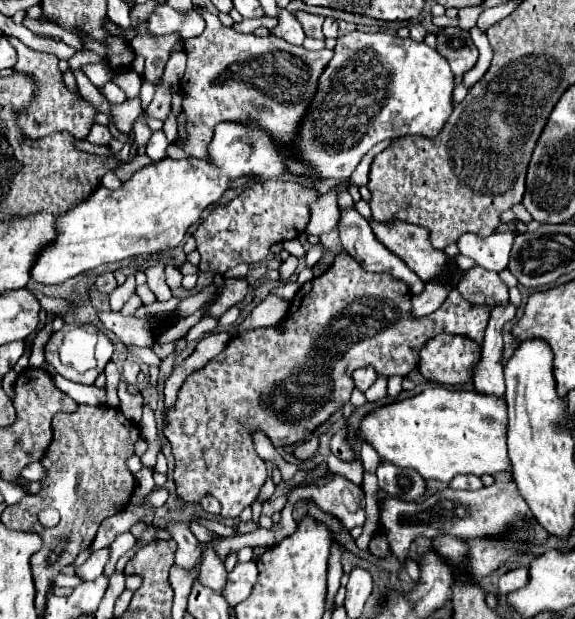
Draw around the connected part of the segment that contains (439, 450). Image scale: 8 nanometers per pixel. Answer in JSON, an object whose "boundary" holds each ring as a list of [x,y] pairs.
{"boundary":[[[429,387],[415,397],[369,413],[359,435],[375,447],[383,461],[415,469],[423,479],[449,483],[455,475],[495,475],[511,467],[507,457],[507,405],[503,397],[477,391]]]}

